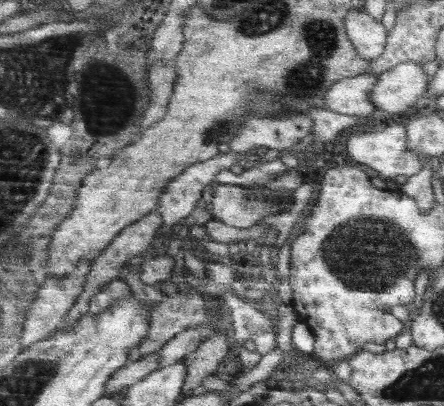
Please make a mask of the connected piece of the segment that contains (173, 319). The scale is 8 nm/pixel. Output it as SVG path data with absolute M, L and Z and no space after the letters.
M194 288L189 290L180 291L177 297L166 298L158 305L158 308L154 311L150 337L139 347L142 358L162 350L168 342L171 342L183 331L200 324L210 324L212 322L212 317L209 315L208 308L206 308L206 305L208 305L208 303L205 303L206 297L202 293L198 293Z

